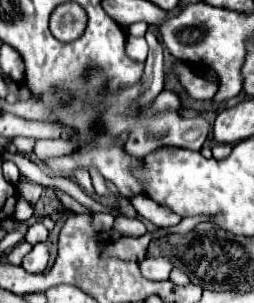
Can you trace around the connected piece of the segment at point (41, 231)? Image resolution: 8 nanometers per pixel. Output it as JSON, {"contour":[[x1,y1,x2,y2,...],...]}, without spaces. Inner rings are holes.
{"contour":[[35,224,35,226,31,226,29,230,27,230,27,234,25,234,25,242,29,242,29,244,39,244,39,242,45,242,47,240,47,228,43,226,43,224]]}

